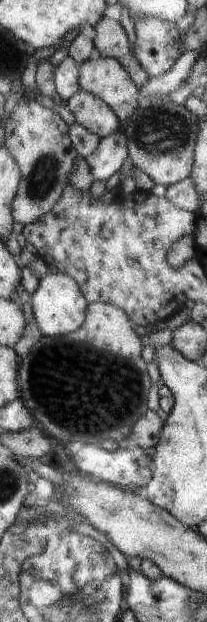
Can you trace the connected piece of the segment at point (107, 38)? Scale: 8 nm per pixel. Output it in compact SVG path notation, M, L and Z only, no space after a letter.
M107 16L99 20L94 26L95 39L93 40L95 51L101 57L110 57L119 62L119 65L130 74L138 90L142 91L150 80L147 72L140 66L136 57L128 47L128 37L124 28Z

